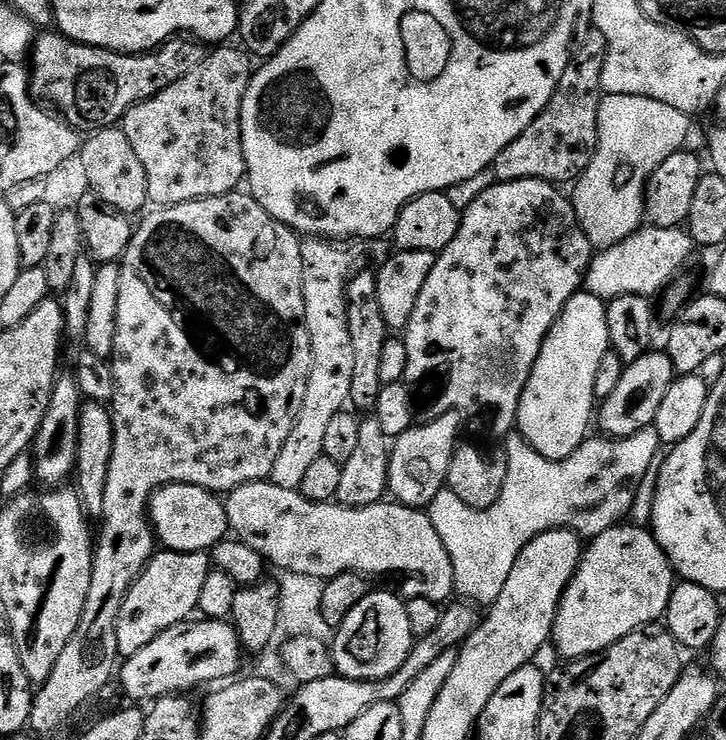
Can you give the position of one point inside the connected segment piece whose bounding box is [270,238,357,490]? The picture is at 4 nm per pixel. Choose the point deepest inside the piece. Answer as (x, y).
(327, 266)

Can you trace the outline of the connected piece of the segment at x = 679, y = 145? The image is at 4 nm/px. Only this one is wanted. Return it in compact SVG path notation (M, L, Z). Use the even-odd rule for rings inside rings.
M605 95L598 110L598 146L590 166L575 181L576 193L571 193L572 208L576 211L578 222L592 243L593 249L601 250L618 246L626 238L630 238L645 223L644 190L648 180L670 158L670 154L681 151L688 140L688 124L690 117L685 112L674 110L674 106L666 106L662 102L654 102L654 98L638 98L637 96Z

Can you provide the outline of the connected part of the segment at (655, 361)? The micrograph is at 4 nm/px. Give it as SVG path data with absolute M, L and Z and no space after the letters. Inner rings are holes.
M650 350L642 354L634 363L625 367L624 373L618 381L618 386L611 391L610 396L602 401L598 408L598 424L605 437L619 438L633 436L638 430L653 427L656 415L662 407L662 398L666 398L666 390L670 390L672 381L678 373L676 367L670 362L667 351Z

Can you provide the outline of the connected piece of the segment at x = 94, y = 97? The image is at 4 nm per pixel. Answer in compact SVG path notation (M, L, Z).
M44 30L31 47L30 91L37 101L51 106L73 128L91 134L99 128L119 125L135 104L157 96L166 86L174 86L178 78L186 78L190 70L202 66L208 54L209 49L201 41L187 34L174 36L147 54L125 54L77 44L59 31Z

